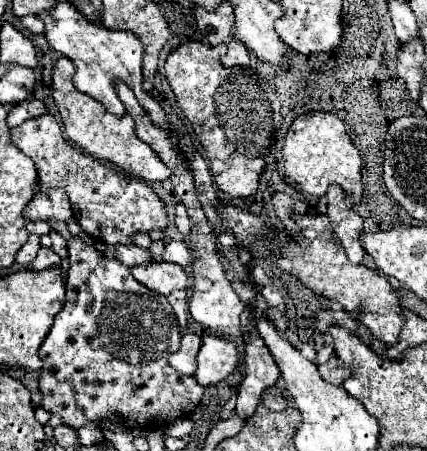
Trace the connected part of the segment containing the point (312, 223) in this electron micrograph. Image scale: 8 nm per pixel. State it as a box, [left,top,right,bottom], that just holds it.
[272,214,406,346]

